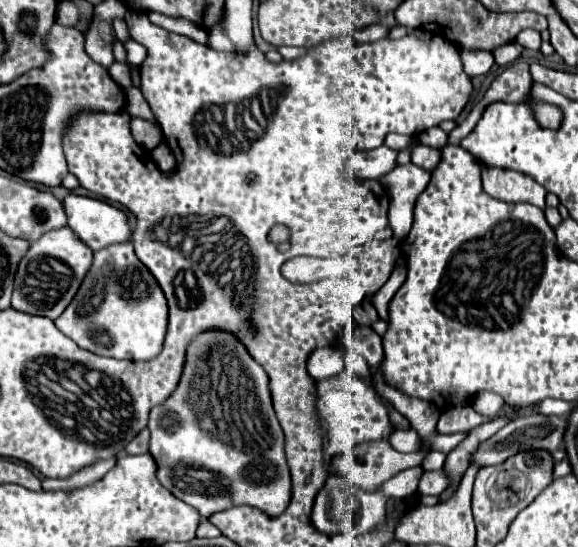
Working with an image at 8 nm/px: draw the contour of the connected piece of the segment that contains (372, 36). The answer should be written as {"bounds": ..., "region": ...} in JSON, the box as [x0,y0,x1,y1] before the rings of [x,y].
{"bounds":[361,25,389,43],"region":[[[369,25],[369,27],[363,27],[363,29],[361,29],[361,43],[365,43],[365,41],[369,41],[369,43],[379,41],[379,39],[383,39],[387,33],[389,33],[389,29],[383,27],[383,25]]]}

